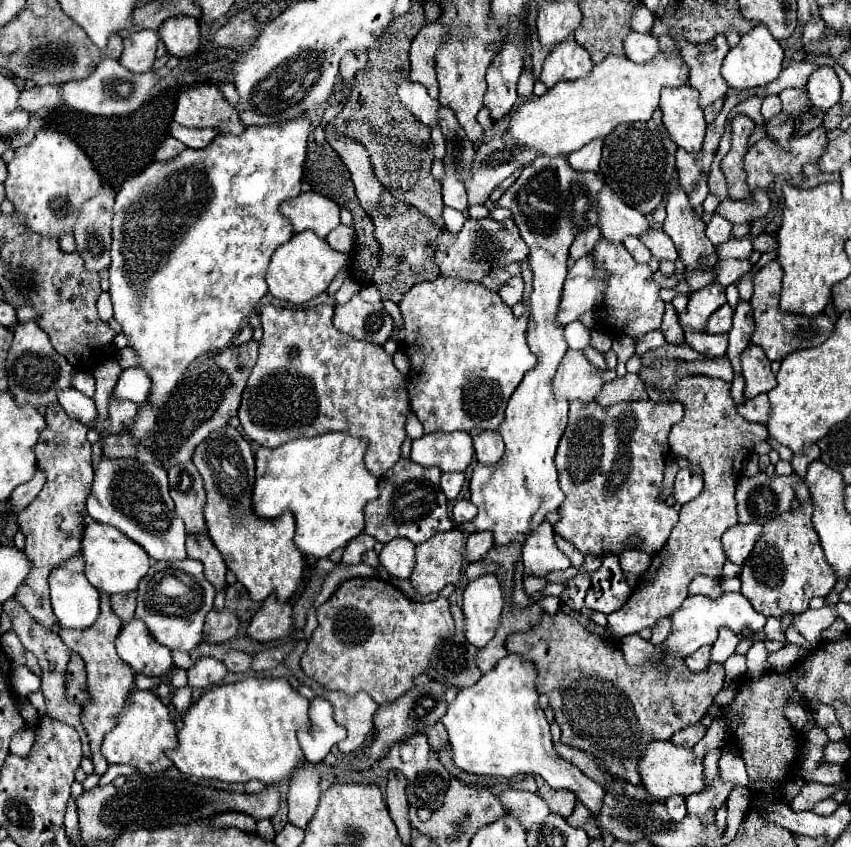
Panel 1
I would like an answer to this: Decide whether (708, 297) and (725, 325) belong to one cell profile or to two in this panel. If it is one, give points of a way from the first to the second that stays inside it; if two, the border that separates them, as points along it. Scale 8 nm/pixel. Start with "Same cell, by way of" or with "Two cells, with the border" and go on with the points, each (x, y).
Two cells, with the border (705, 333), (709, 317), (712, 317), (712, 314), (714, 312), (717, 312), (717, 309), (720, 309), (722, 306), (725, 306), (728, 303)

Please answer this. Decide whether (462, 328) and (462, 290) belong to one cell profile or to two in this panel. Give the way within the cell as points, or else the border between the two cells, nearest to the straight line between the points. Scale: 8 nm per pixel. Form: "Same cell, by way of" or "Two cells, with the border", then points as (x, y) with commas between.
Same cell, by way of (460, 309)

